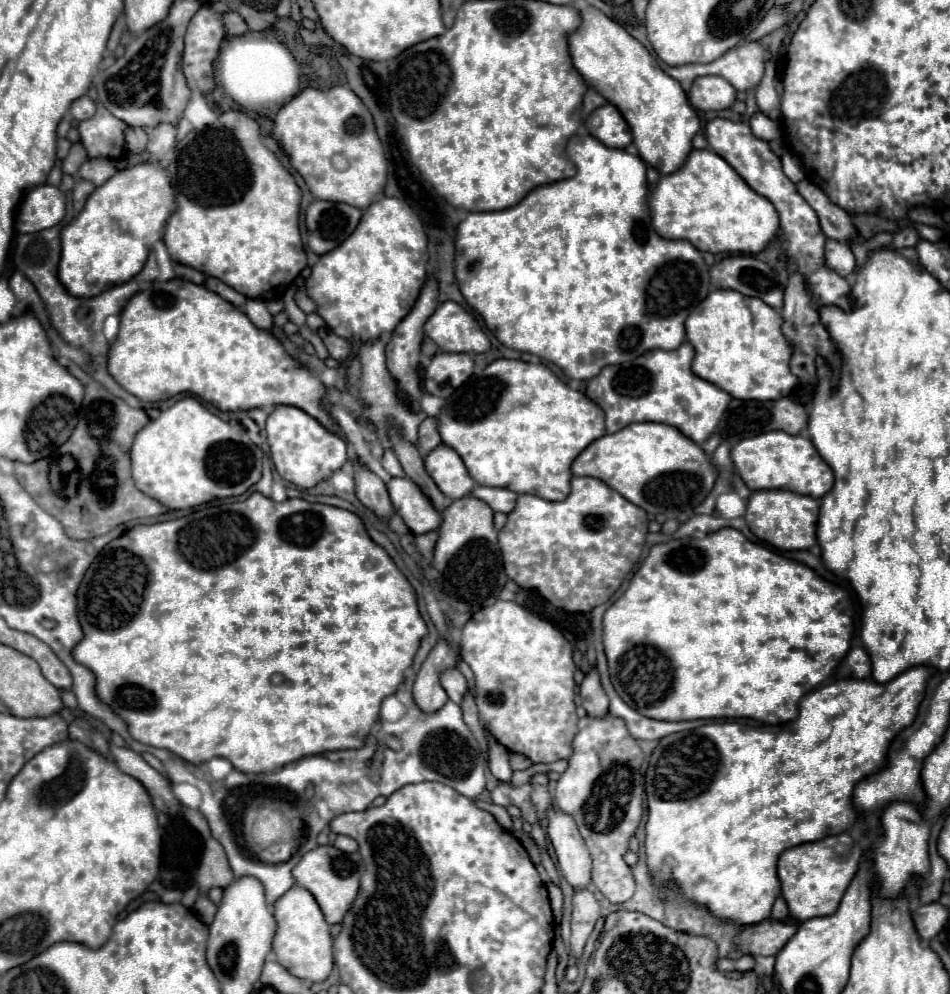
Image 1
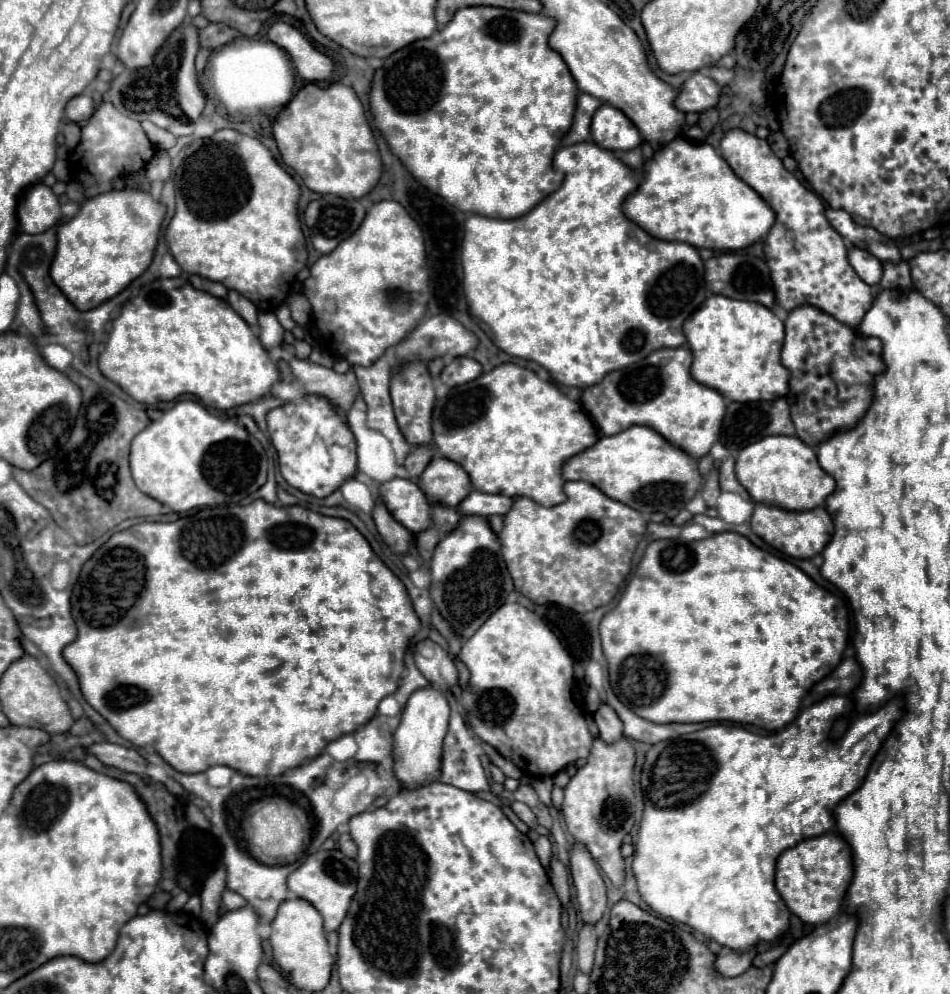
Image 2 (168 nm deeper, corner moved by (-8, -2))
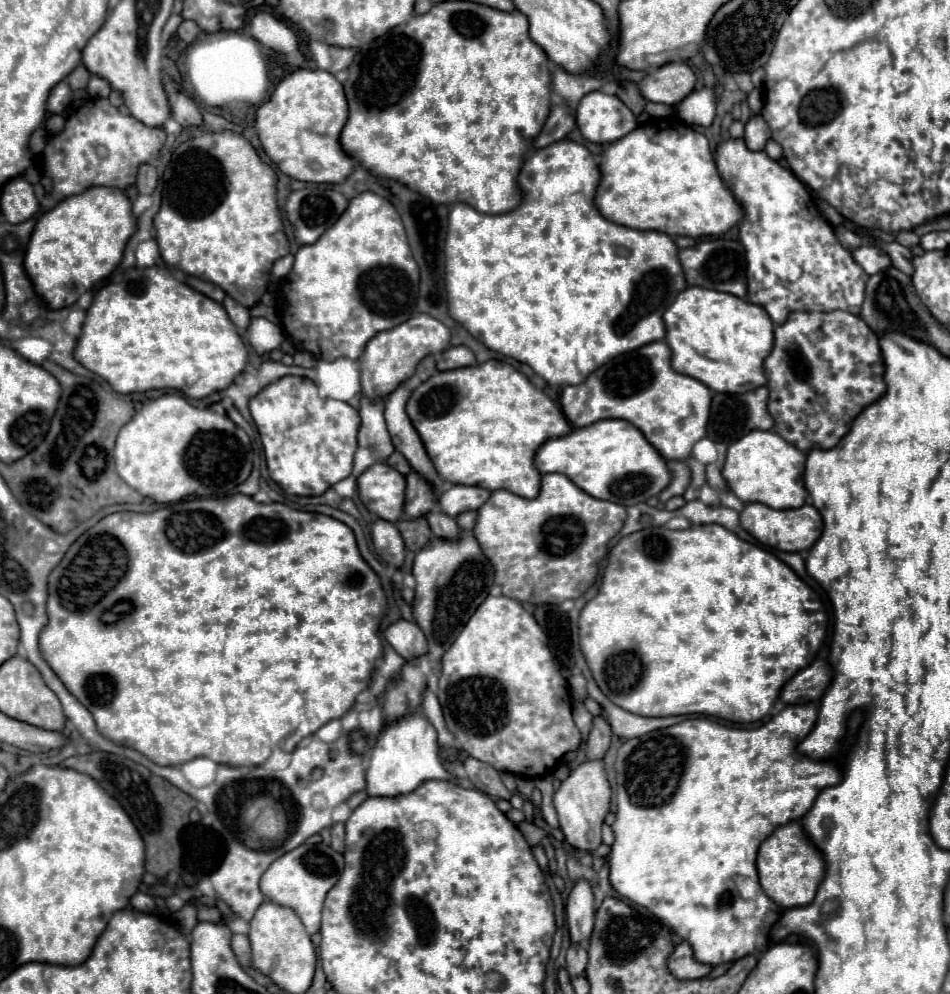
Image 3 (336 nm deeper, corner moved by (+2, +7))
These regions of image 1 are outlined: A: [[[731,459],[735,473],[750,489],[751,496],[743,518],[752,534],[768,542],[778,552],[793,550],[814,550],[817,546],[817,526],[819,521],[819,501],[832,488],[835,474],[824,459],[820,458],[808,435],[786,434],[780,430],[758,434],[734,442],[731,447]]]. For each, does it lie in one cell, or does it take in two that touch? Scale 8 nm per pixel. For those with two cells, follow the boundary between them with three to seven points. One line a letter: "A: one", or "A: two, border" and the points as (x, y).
A: two, border (751, 491), (756, 489), (787, 489), (810, 495), (819, 500)

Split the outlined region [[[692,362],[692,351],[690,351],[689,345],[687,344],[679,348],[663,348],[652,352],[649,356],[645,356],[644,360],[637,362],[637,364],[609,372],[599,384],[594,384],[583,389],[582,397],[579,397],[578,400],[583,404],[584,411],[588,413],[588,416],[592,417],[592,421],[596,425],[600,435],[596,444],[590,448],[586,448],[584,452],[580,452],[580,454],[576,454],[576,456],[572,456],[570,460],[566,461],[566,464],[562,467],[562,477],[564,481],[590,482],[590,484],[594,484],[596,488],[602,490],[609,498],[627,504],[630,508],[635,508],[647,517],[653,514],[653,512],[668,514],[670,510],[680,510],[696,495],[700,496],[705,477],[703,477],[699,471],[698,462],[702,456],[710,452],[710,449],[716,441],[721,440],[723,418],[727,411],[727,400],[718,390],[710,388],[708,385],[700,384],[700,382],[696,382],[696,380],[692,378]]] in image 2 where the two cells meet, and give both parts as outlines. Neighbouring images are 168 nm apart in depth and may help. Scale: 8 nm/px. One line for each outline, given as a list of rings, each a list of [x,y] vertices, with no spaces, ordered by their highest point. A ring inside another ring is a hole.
[[[687,344],[656,350],[637,364],[609,372],[599,384],[583,389],[578,400],[603,436],[614,436],[630,426],[650,426],[690,456],[700,459],[721,440],[727,400],[718,390],[692,378],[692,362]]]
[[[635,425],[614,436],[600,434],[596,444],[566,461],[562,467],[562,477],[564,481],[590,482],[609,498],[627,504],[648,517],[653,512],[668,514],[670,510],[680,510],[689,500],[701,495],[705,477],[699,471],[698,462],[699,459],[666,440],[654,428]]]

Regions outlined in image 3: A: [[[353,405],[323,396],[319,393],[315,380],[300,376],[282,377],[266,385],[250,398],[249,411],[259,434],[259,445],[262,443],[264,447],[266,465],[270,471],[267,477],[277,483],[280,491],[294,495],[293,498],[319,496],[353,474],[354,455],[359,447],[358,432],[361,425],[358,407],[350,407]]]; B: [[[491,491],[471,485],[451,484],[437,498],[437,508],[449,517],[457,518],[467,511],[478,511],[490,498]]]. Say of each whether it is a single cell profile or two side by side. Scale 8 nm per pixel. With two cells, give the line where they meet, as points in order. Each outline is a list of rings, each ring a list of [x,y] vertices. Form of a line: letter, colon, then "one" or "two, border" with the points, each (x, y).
A: one
B: one

